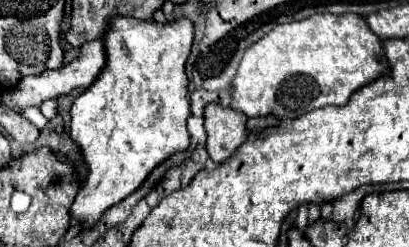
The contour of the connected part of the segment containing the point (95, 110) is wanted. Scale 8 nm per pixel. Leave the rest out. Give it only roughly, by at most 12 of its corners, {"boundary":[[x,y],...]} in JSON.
{"boundary":[[115,16],[71,106],[83,230],[189,146],[193,22]]}

